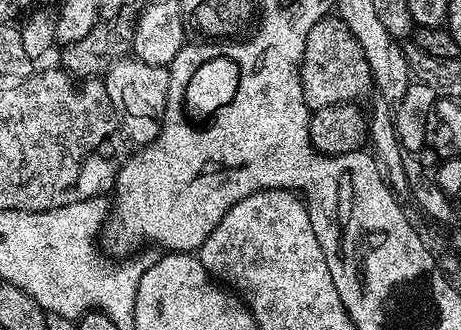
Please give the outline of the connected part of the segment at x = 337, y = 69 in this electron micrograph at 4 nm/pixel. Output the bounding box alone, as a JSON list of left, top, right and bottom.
[301,19,374,112]

